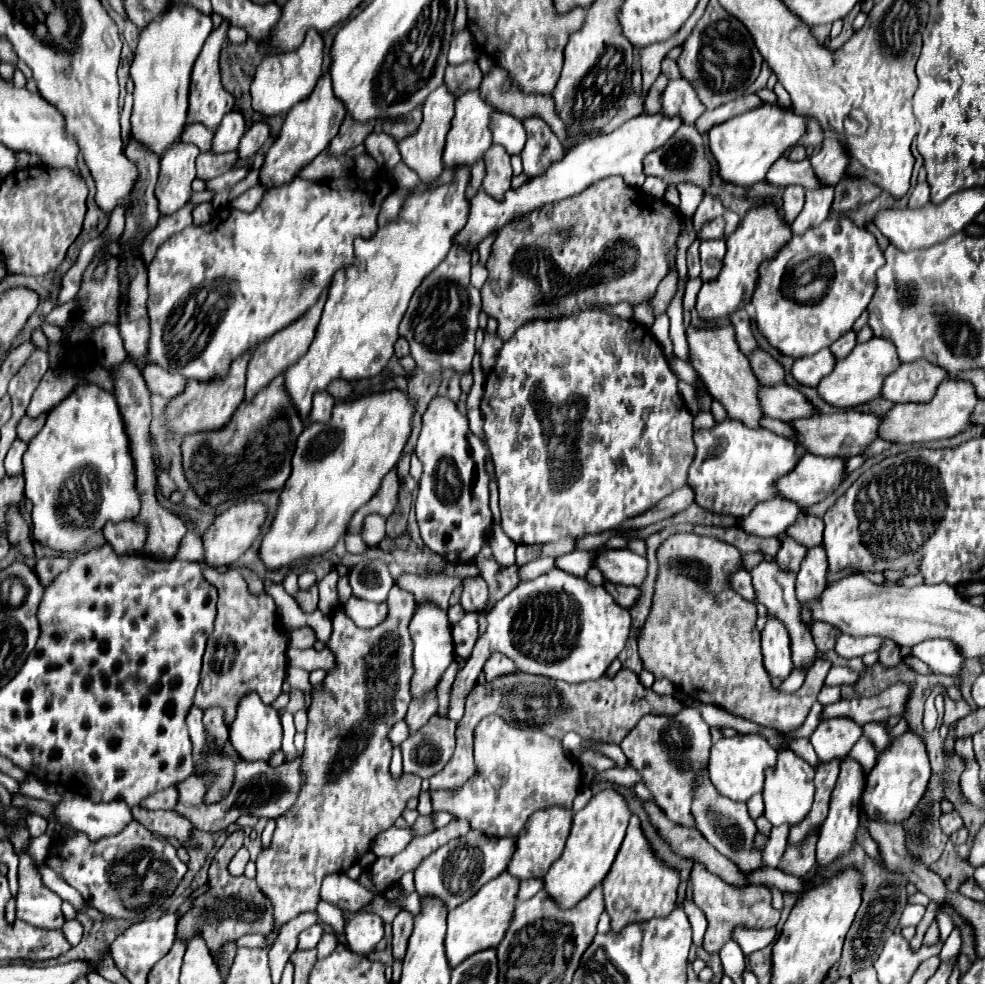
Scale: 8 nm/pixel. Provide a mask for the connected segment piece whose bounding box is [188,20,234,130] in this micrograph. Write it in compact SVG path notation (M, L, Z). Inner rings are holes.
M224 20L218 28L212 30L212 34L208 36L196 64L194 64L194 70L192 70L192 84L190 84L190 108L188 108L188 122L202 122L206 128L214 130L222 116L226 112L232 110L234 106L234 98L232 94L228 94L220 82L220 52L222 52L222 46L226 44L226 38L228 38L228 28L230 28L230 22Z

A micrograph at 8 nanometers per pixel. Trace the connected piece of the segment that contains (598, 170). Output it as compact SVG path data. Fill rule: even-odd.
M662 112L652 116L640 114L610 134L596 136L578 142L576 146L570 146L562 156L562 160L552 162L544 174L530 178L520 188L510 188L504 194L504 200L492 200L492 196L480 190L474 198L470 198L468 224L456 234L454 246L468 248L468 252L472 254L486 236L496 234L500 228L504 228L504 224L516 220L516 216L524 216L524 212L532 212L536 208L542 208L544 204L554 204L558 200L572 198L580 194L584 188L588 188L590 184L608 176L622 176L626 184L640 188L644 184L644 166L642 166L644 156L664 146L672 138L672 134L680 128L680 124L682 124L680 118L668 118Z

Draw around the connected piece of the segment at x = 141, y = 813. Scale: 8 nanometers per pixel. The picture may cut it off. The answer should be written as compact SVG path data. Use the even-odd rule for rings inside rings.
M134 806L132 816L140 820L148 830L166 838L176 838L180 842L186 842L192 828L190 820L184 816L176 816L174 810L146 810L146 808Z

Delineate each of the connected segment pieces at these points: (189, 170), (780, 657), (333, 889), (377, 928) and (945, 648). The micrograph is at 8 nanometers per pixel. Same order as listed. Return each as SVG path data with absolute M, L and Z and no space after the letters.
M178 140L162 156L162 160L160 160L160 176L158 176L158 184L156 184L156 198L160 202L160 206L158 206L160 214L164 214L164 216L174 214L176 210L180 210L188 202L190 192L192 192L190 184L196 178L196 158L198 158L198 154L200 154L198 146Z
M766 620L766 628L762 630L762 654L764 666L768 674L786 678L792 670L792 650L788 644L788 632L784 632L784 624L778 620Z
M328 874L322 882L320 896L324 902L340 906L344 912L354 912L372 900L372 892L346 874Z
M360 912L346 922L344 932L348 948L354 954L368 956L376 950L378 942L384 938L384 922L378 914Z
M924 640L912 648L912 656L926 662L934 674L944 676L958 676L964 664L960 648L950 640Z

